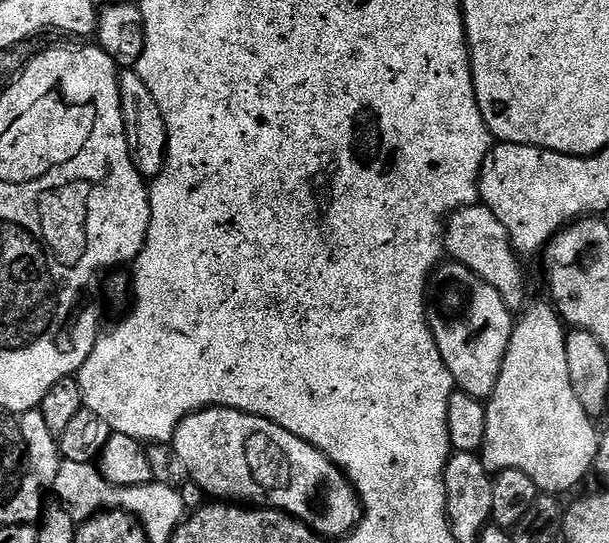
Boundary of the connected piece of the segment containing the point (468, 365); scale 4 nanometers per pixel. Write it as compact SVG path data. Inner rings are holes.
M446 261L430 276L426 319L430 322L434 340L440 349L440 357L444 357L448 373L452 373L455 388L483 401L489 399L490 394L496 389L496 381L500 381L500 369L504 365L504 357L508 353L516 322L504 297L500 297L500 293L496 293L496 289L492 289L488 281L472 273L472 269L453 261Z

